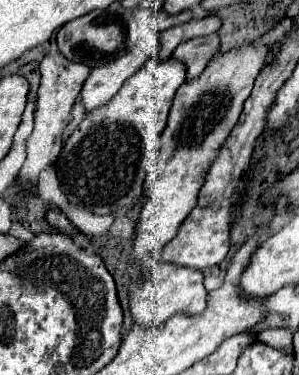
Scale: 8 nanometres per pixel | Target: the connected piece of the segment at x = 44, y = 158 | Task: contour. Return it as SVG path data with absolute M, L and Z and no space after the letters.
M49 52L43 62L41 62L41 86L39 86L39 98L37 98L37 112L35 112L35 128L33 134L27 140L27 160L23 164L23 168L17 174L17 182L31 182L33 186L39 182L39 174L41 170L59 156L61 146L57 144L59 136L63 134L63 130L67 128L67 124L71 122L71 108L75 104L75 100L79 98L79 92L83 88L83 82L89 76L89 66L85 64L77 64L77 62L69 62L65 60L65 56L61 52Z

